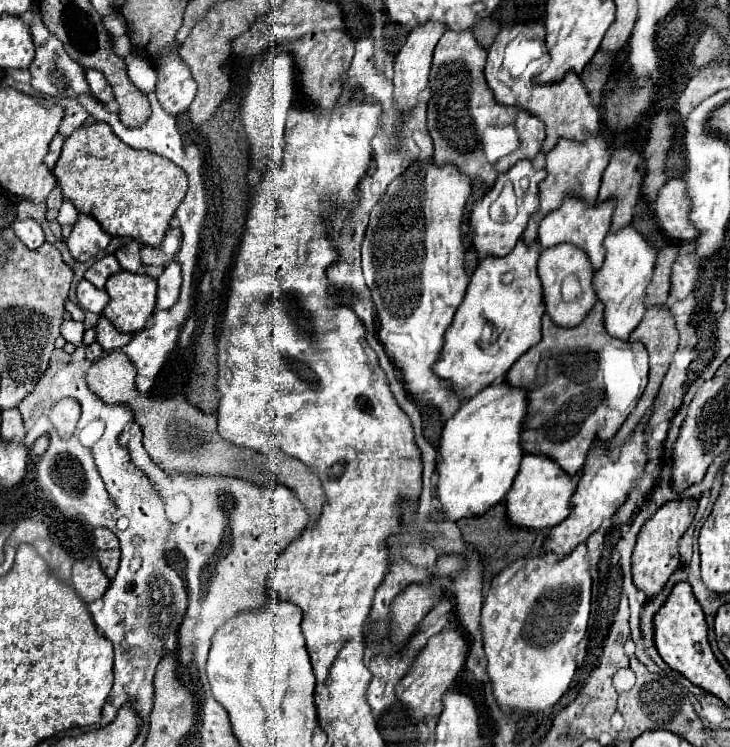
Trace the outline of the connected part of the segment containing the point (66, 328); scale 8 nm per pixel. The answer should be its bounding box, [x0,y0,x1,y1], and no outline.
[61,320,85,346]

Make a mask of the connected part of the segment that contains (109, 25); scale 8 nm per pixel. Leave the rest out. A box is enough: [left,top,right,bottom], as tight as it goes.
[103,13,127,38]

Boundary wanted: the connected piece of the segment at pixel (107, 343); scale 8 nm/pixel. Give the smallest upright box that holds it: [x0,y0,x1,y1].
[97,316,131,352]

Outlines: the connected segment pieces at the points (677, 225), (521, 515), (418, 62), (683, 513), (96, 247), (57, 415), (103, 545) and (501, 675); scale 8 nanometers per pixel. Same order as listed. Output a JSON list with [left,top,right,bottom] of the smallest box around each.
[[655,178,699,242],[505,454,583,530],[395,24,445,110],[633,498,697,596],[67,214,111,262],[49,398,81,438],[93,528,119,550],[481,544,591,712]]

